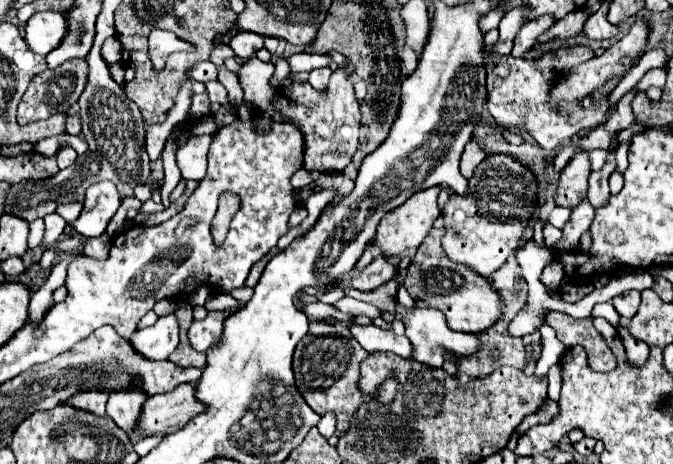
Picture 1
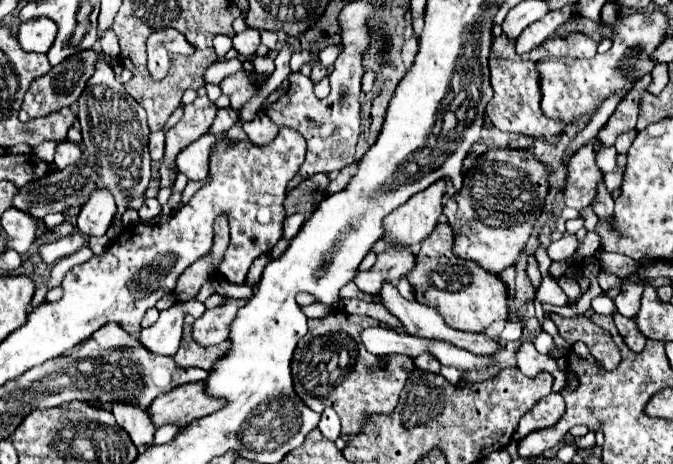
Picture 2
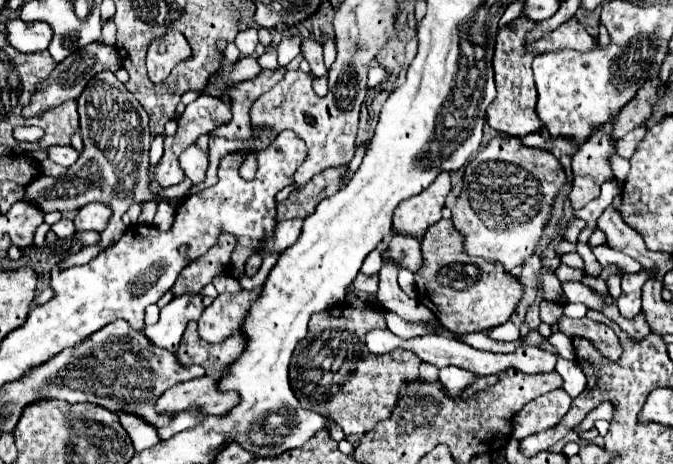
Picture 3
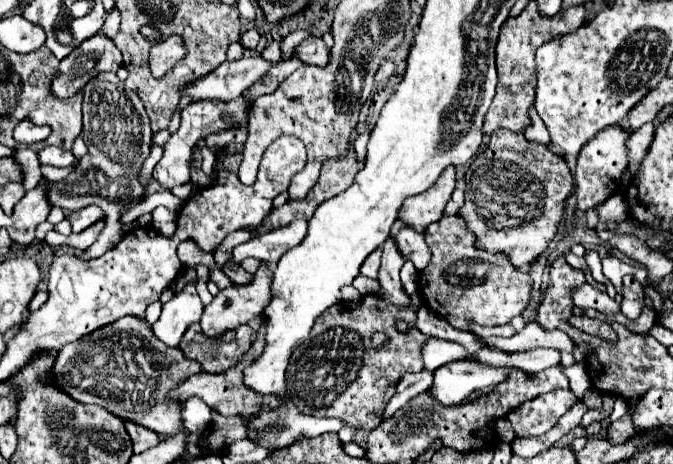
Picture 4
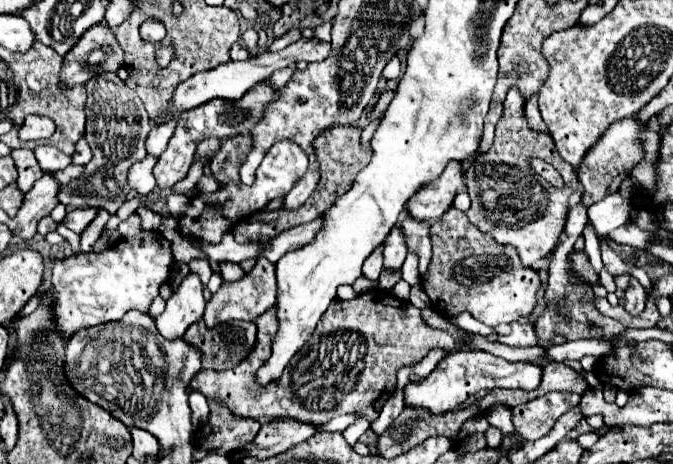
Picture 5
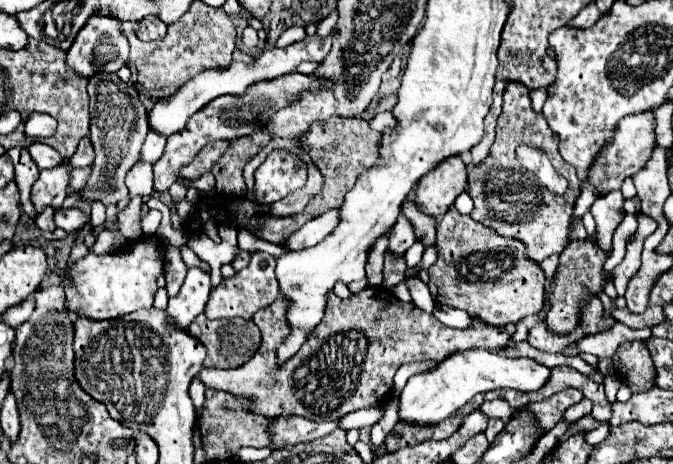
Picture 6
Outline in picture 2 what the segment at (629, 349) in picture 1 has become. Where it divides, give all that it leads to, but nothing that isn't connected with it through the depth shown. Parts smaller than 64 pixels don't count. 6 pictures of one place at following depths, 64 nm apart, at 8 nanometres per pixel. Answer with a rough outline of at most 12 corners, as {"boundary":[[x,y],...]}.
{"boundary":[[612,314],[618,332],[634,352],[642,352],[646,338],[636,320]]}

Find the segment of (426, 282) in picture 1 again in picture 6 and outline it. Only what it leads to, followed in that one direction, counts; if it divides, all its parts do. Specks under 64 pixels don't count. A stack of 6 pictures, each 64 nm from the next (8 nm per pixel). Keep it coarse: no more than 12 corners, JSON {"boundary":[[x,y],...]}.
{"boundary":[[454,206],[438,220],[436,304],[486,324],[544,308],[524,242]]}

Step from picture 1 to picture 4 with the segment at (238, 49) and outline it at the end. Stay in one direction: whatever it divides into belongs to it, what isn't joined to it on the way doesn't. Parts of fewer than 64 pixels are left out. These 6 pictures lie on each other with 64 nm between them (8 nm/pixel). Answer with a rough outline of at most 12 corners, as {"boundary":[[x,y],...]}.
{"boundary":[[250,28],[242,34],[240,44],[254,50],[260,40],[258,30]]}

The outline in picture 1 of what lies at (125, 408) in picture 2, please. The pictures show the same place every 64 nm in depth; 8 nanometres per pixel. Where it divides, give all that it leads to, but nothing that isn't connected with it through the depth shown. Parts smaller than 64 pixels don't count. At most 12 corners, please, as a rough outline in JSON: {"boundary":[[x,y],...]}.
{"boundary":[[140,388],[112,392],[106,412],[128,436],[138,428],[144,400]]}

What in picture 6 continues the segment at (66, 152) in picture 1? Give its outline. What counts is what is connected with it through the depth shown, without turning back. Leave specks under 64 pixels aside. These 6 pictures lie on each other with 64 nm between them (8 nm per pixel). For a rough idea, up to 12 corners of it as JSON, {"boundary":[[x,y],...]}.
{"boundary":[[44,142],[26,150],[38,168],[54,168],[64,158]]}

